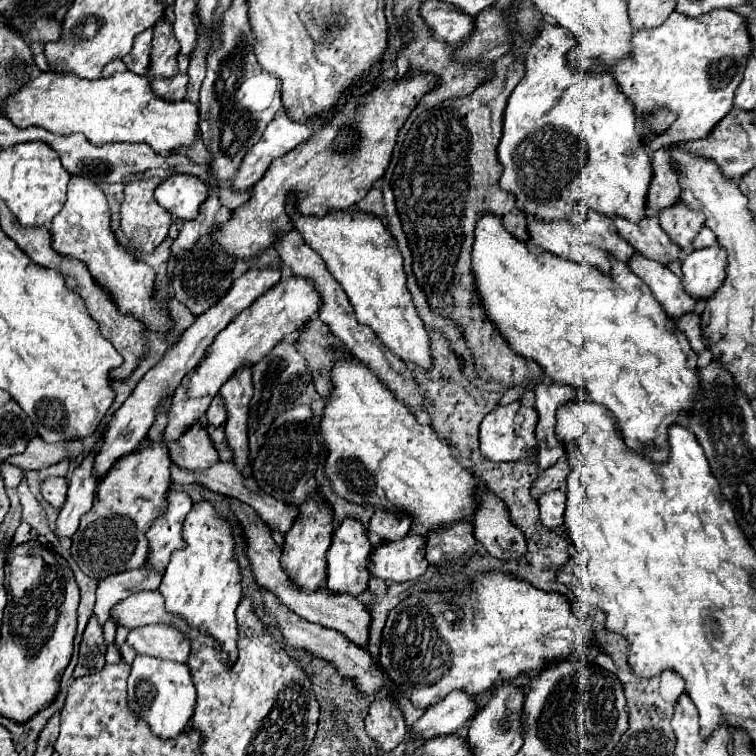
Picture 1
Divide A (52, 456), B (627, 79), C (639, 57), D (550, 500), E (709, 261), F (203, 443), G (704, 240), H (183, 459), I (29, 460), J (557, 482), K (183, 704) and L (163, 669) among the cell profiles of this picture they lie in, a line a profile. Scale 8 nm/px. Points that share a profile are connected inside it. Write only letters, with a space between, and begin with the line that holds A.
A I
B C
D
E
F H
G
J
K L

